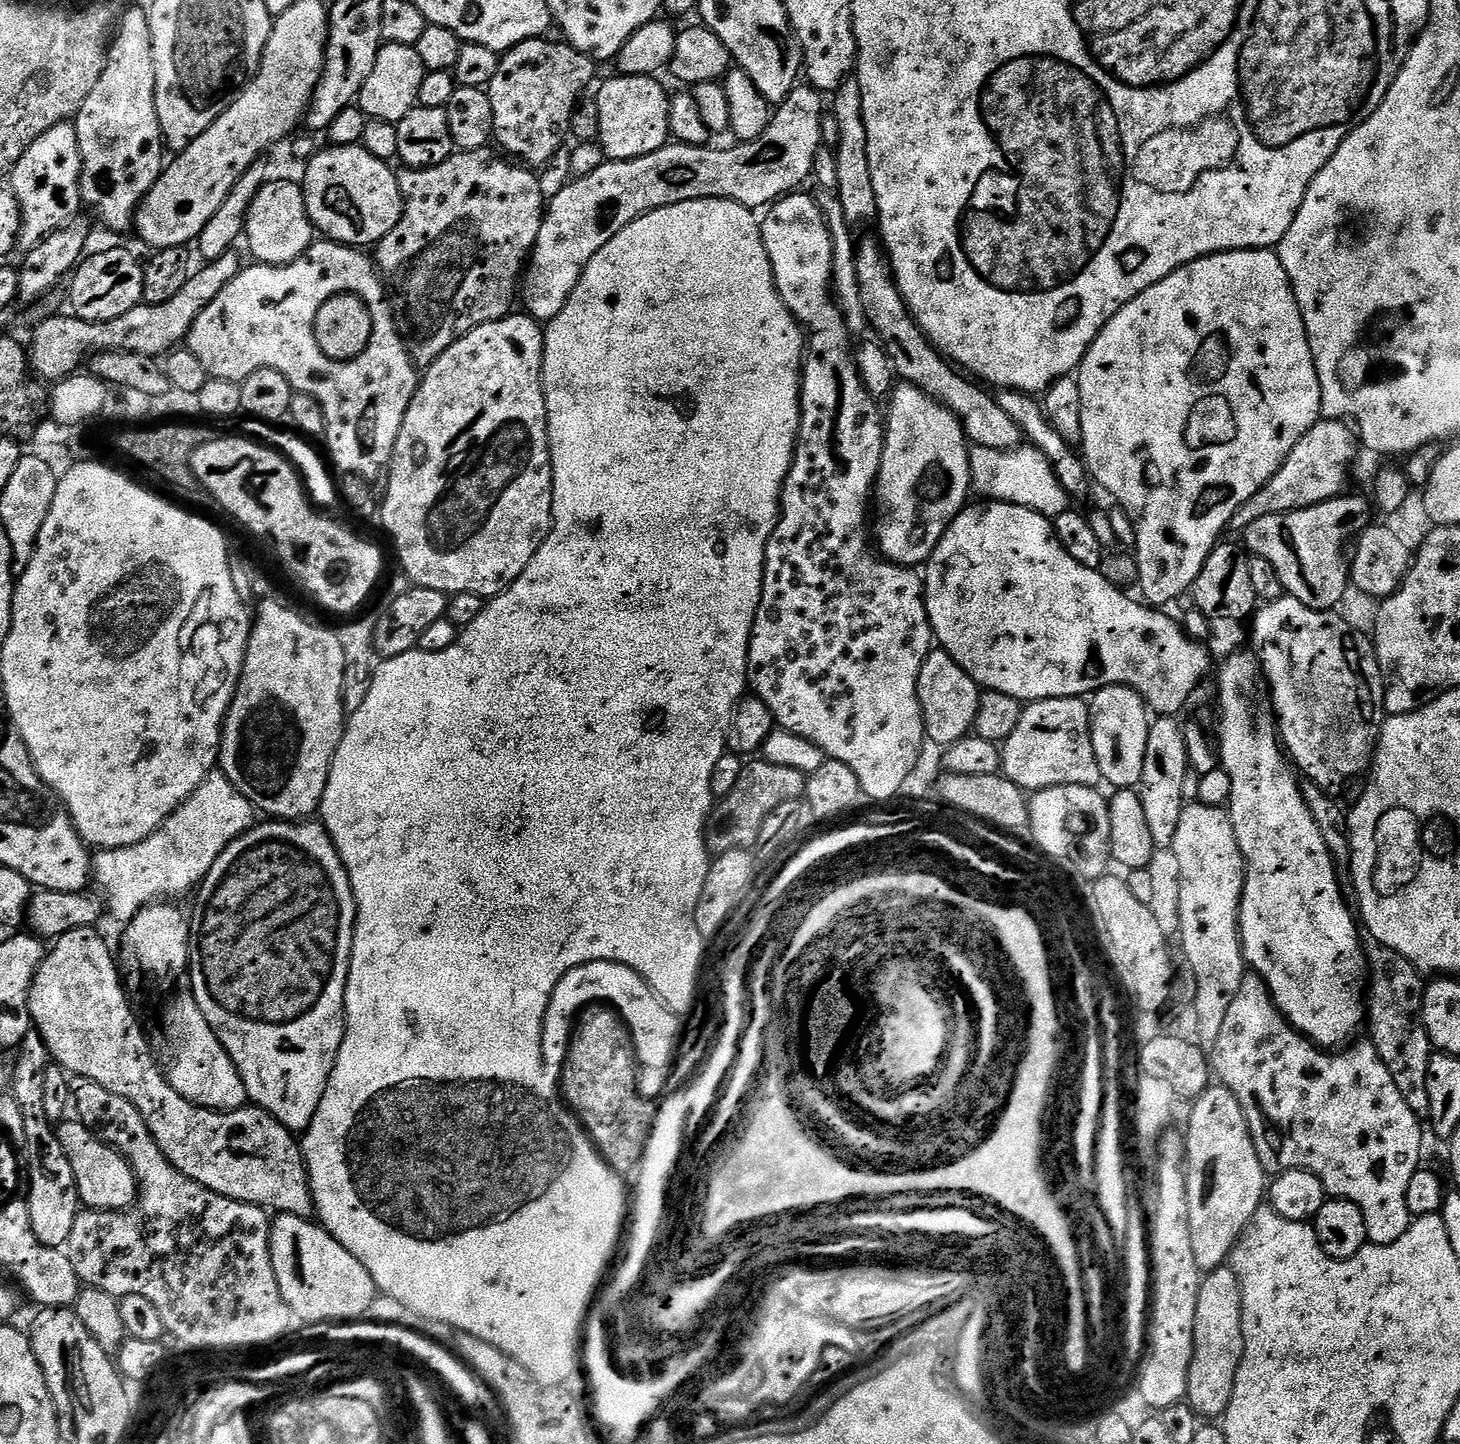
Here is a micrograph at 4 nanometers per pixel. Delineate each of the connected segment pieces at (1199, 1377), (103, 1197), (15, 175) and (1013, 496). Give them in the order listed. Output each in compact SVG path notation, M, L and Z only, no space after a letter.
M1231 1267L1215 1268L1201 1279L1198 1290L1198 1310L1194 1326L1194 1354L1188 1375L1186 1403L1197 1417L1223 1417L1234 1394L1234 1382L1240 1369L1242 1334L1242 1302L1240 1286Z
M76 1118L65 1119L56 1128L56 1137L58 1142L62 1142L62 1150L66 1150L66 1158L70 1158L70 1166L74 1166L76 1189L80 1191L80 1203L85 1209L123 1212L135 1205L138 1199L136 1175L127 1158L118 1149L103 1144Z
M64 121L59 123L58 126L51 127L27 148L26 154L12 168L8 178L11 191L14 192L20 204L20 239L18 246L21 251L33 249L50 233L63 228L81 211L83 200L80 194L80 178L81 151L78 147L77 130L73 123Z
M1021 446L1006 452L989 448L971 449L967 457L969 474L972 476L972 488L988 496L989 501L1002 504L1017 504L1023 508L1032 508L1042 515L1055 518L1069 511L1070 498L1055 480L1055 476L1044 456L1036 448Z

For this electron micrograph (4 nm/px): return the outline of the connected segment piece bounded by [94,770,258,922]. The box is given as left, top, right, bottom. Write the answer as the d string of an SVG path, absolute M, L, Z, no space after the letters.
M214 770L205 778L202 786L198 786L198 790L194 790L194 794L190 794L190 798L186 798L182 802L182 806L175 808L164 819L162 826L158 830L154 830L154 834L150 834L150 838L146 838L134 846L106 848L95 853L94 880L95 883L101 884L99 887L102 889L102 895L106 901L107 915L113 916L114 919L121 920L121 922L127 922L133 920L150 904L168 902L176 898L172 896L184 896L188 891L191 893L193 890L199 889L206 874L210 874L210 866L214 866L214 862L218 862L218 854L222 854L222 850L226 850L226 846L230 846L230 842L234 842L242 834L249 832L257 820L256 805L245 798L230 782L230 778L224 776L223 772Z

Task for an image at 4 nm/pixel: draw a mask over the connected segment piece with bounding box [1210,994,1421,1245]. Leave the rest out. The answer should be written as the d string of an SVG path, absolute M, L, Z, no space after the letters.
M1244 995L1232 997L1216 1041L1210 1045L1210 1072L1238 1102L1260 1163L1272 1174L1314 1174L1329 1197L1353 1203L1361 1211L1369 1243L1393 1245L1406 1234L1410 1223L1406 1189L1410 1187L1410 1178L1414 1178L1421 1167L1421 1121L1408 1109L1394 1086L1388 1067L1377 1056L1371 1042L1327 1054L1309 1046L1303 1039L1287 1040L1282 1033L1276 1032L1267 1010L1254 997Z

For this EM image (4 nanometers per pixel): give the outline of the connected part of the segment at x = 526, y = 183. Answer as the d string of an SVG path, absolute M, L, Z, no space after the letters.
M476 146L473 148L476 148L473 152L453 151L452 156L446 158L446 162L442 162L438 166L430 166L429 168L401 167L396 172L398 186L402 190L402 198L404 199L404 213L398 226L394 226L394 230L390 230L390 234L386 234L386 238L382 238L374 248L374 252L376 252L376 254L374 253L375 268L384 287L390 293L392 310L395 312L396 328L404 340L409 358L420 370L427 369L428 365L434 363L446 349L454 346L454 342L458 342L458 338L470 334L470 330L474 330L486 322L498 322L503 316L507 316L513 311L512 303L517 303L518 285L521 283L522 273L527 265L528 257L532 254L538 230L544 221L546 195L544 196L543 190L540 189L539 178L532 173L535 171L529 170L503 155L500 155L501 157L495 156L494 153L484 149L487 147Z

